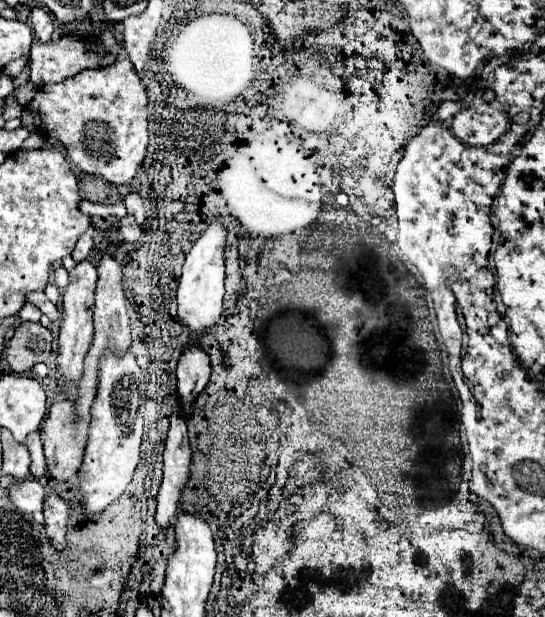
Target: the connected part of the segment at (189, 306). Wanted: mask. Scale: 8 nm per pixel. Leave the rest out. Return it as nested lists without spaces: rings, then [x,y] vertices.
[[[210,220],[210,228],[196,240],[190,254],[186,256],[182,276],[178,282],[178,322],[186,326],[192,334],[204,334],[218,324],[222,316],[222,296],[224,296],[224,246],[226,228],[220,220]]]

